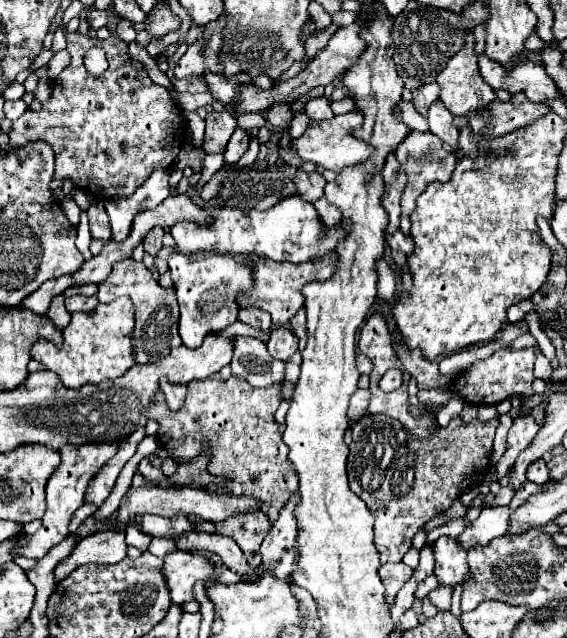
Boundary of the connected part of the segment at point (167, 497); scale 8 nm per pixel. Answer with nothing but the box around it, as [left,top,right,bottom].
[117,488,259,532]

